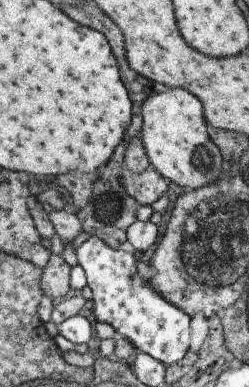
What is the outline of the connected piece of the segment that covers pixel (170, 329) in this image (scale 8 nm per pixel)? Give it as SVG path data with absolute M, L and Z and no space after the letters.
M90 236L76 250L77 265L85 273L85 285L91 291L92 313L96 321L108 323L119 337L127 339L140 354L172 365L189 350L190 318L175 305L161 298L136 274L136 261L149 262L149 256L134 250L126 253L112 249L96 236Z

